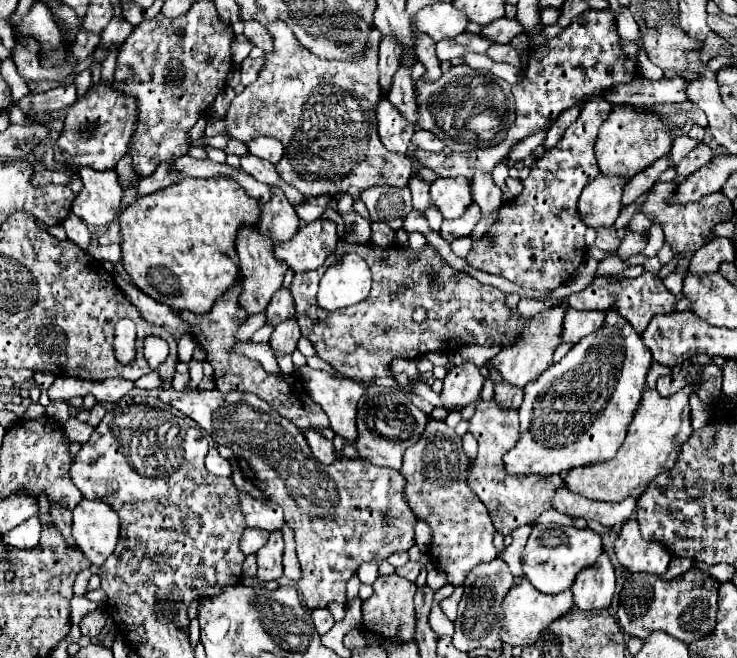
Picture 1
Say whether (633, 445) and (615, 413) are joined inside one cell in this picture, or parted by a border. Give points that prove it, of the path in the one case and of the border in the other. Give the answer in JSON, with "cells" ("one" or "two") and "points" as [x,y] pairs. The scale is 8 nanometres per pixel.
{"cells":"two","points":[[563,476],[574,468],[609,462],[616,457],[620,446],[624,443],[628,426],[632,423],[634,412],[638,408],[645,389]]}

